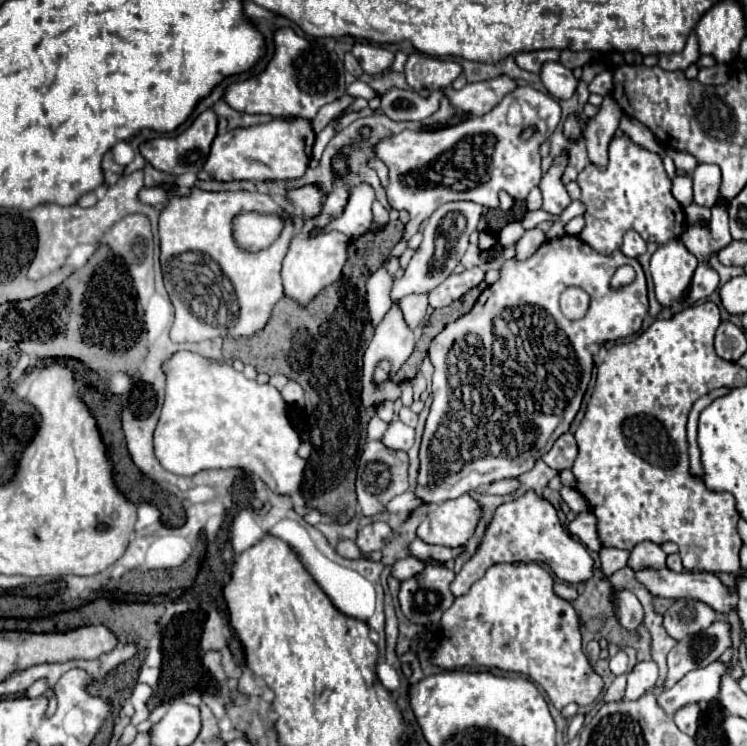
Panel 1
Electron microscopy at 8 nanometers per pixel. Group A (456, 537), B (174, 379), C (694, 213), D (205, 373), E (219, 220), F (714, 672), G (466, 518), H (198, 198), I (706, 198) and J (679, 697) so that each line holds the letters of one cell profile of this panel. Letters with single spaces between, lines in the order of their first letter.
A G
B D
C
E H
F J
I

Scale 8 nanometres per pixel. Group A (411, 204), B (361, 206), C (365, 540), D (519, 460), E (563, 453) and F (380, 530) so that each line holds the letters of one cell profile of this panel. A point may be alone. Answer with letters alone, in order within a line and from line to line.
A
B
C F
D
E

